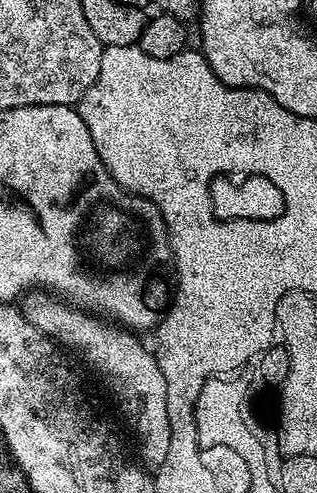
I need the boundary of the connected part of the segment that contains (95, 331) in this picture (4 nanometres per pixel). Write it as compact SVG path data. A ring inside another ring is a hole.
M31 290L25 293L20 311L32 326L36 326L36 330L40 330L59 345L67 344L72 351L79 352L100 375L106 376L107 382L114 387L115 394L122 399L127 418L134 420L134 432L138 435L139 446L142 447L141 463L147 469L157 470L164 458L168 458L168 442L172 438L168 422L166 383L157 355L151 349L149 352L133 331L103 322L97 315L46 290Z

